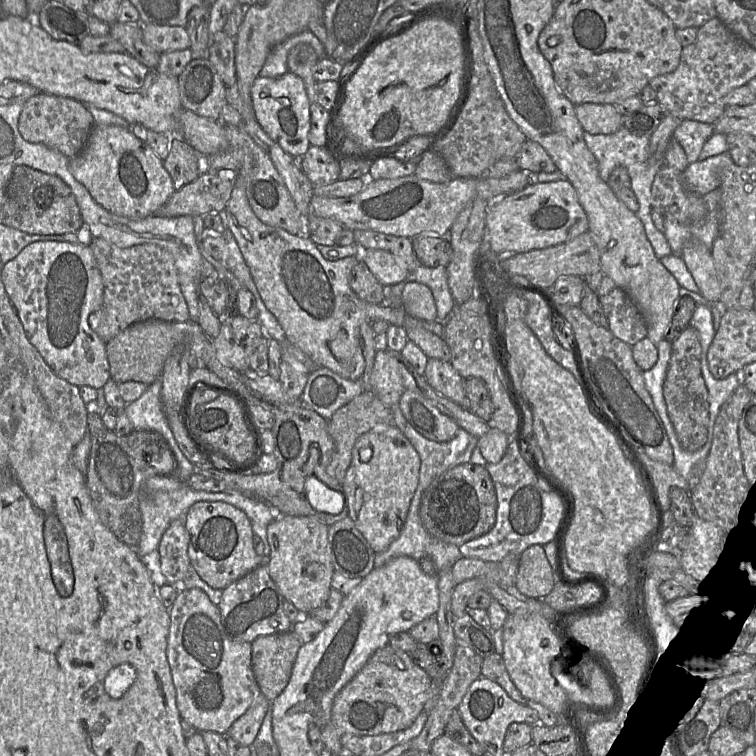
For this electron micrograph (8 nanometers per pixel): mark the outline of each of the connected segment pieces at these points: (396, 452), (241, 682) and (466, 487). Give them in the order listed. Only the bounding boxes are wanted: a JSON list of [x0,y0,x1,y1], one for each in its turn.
[[342,425,420,553],[167,588,261,735],[420,464,497,544]]

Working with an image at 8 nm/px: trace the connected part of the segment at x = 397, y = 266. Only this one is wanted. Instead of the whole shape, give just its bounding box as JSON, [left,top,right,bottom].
[361,250,410,286]

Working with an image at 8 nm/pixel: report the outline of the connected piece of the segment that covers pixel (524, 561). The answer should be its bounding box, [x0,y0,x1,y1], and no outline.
[515,545,557,599]

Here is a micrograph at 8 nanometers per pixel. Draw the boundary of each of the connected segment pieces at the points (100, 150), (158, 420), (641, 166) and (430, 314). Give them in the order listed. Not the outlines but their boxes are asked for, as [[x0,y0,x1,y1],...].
[[69,125,175,219],[122,377,180,451],[583,127,672,259],[402,281,437,321]]

